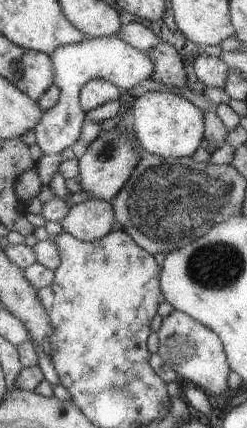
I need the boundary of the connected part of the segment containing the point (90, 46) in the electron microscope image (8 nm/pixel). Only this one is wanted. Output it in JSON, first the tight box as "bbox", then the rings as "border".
{"bbox":[33,35,153,155],"border":[[[114,35],[83,39],[79,43],[59,45],[51,55],[53,65],[53,84],[59,87],[59,99],[54,107],[46,109],[33,127],[33,135],[43,155],[56,155],[65,148],[76,148],[86,115],[79,104],[81,87],[89,79],[103,79],[113,83],[122,91],[128,91],[139,82],[151,79],[153,63],[147,52],[141,52],[127,45]]]}

